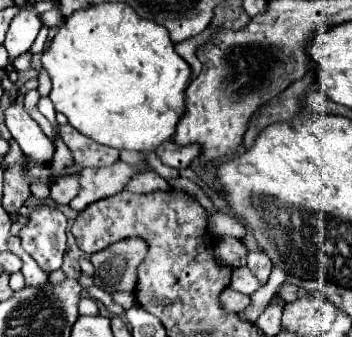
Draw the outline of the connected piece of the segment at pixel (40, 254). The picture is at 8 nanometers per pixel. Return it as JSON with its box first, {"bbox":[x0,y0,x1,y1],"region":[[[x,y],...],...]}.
{"bbox":[20,205,66,273],"region":[[[38,205],[20,231],[24,249],[46,273],[52,273],[62,265],[62,255],[66,249],[64,229],[66,217],[56,207]]]}

